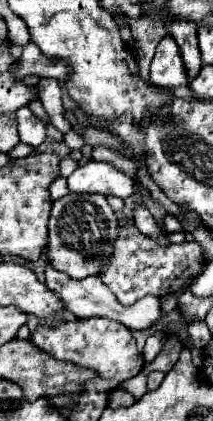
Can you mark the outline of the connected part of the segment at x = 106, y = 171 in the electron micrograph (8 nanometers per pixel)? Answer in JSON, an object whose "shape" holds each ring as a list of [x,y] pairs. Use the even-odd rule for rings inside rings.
{"shape":[[[94,159],[78,167],[66,181],[70,193],[100,193],[120,199],[128,199],[134,195],[134,181],[128,175],[120,173],[108,163],[100,163]]]}

